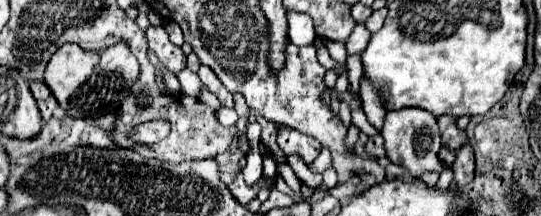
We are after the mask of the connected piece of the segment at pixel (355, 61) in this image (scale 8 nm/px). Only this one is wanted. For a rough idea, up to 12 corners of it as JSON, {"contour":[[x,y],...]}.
{"contour":[[359,53],[347,57],[349,89],[359,91],[363,63]]}

